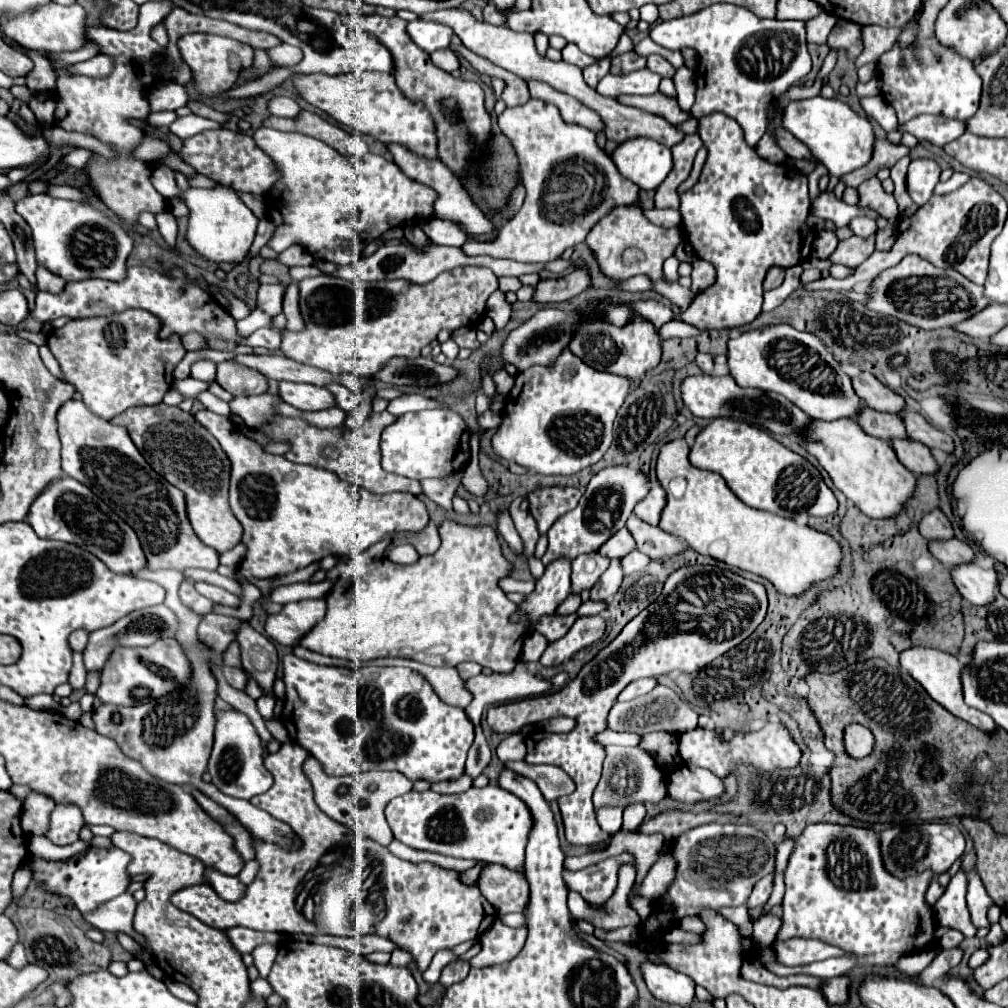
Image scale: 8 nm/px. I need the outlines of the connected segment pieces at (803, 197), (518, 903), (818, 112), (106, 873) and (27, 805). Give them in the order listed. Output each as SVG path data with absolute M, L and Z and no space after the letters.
M706 114L704 118L698 118L698 136L708 150L708 158L696 186L680 194L682 230L698 256L714 264L718 278L710 288L694 296L688 310L680 314L680 320L696 326L702 332L710 332L750 324L762 308L762 280L768 268L790 268L810 258L816 232L806 226L810 198L808 180L804 174L792 170L786 164L772 164L760 158L756 150L744 142L744 132L740 130L740 124L732 122L732 118L724 118L724 114Z
M490 864L480 872L480 890L498 914L524 912L528 904L528 880L522 872Z
M814 96L808 100L790 102L782 114L782 128L786 128L790 134L794 134L794 138L804 142L812 150L812 156L826 168L830 168L832 182L838 182L842 174L862 168L872 156L874 132L870 122L852 112L848 104L836 98Z
M116 846L110 850L90 848L84 858L68 858L60 862L32 856L32 874L36 880L46 882L46 890L72 898L78 910L86 914L100 908L104 902L120 896L122 892L126 892L126 886L130 884L130 876L126 874L128 862L130 856L124 850L118 850Z
M30 792L22 808L22 830L28 836L46 836L48 816L52 814L54 806L56 804L52 798L38 792Z

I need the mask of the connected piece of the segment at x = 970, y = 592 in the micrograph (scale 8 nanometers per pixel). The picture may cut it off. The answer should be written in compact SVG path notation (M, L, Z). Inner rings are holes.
M972 546L975 552L974 562L956 566L952 570L952 578L960 594L972 604L972 606L990 606L998 594L996 582L1000 582L1000 576L995 570L994 559Z

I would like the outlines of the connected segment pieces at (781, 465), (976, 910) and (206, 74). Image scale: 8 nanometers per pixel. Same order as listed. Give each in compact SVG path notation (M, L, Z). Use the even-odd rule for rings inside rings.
M712 420L696 436L694 446L690 448L690 462L698 468L722 474L730 490L752 508L784 518L796 518L800 512L806 512L808 516L830 516L838 510L838 502L818 468L800 454L782 446L762 428L740 420Z
M974 872L970 882L968 882L967 888L967 906L972 914L972 922L976 928L982 928L982 926L988 926L988 920L986 920L986 912L988 912L988 906L992 906L992 898L988 896L984 884L980 882L980 876Z
M186 34L178 40L178 48L180 48L184 62L194 72L194 80L196 80L200 94L206 94L206 96L216 96L220 92L228 90L234 84L238 72L242 68L252 66L252 62L254 62L252 46L224 38L224 36L214 36L214 34Z

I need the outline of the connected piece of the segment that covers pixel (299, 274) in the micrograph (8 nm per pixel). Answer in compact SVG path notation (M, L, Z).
M294 266L294 268L290 268L290 276L294 282L300 282L308 276L318 276L318 274L320 274L320 270L316 266Z

